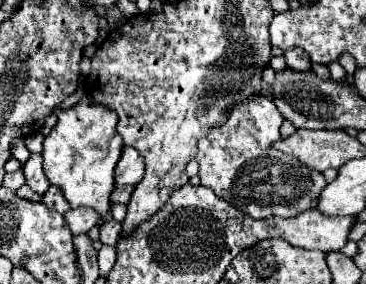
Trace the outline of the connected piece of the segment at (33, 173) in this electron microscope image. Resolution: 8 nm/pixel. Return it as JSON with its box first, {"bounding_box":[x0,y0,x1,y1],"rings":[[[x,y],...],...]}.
{"bounding_box":[23,154,49,194],"rings":[[[31,154],[31,158],[23,164],[23,174],[27,178],[27,184],[37,194],[45,194],[49,188],[49,182],[41,170],[41,162],[43,162],[41,154]]]}

